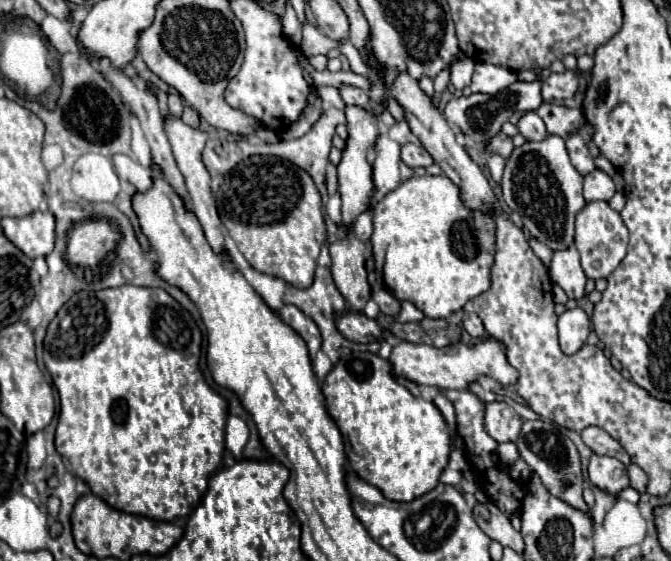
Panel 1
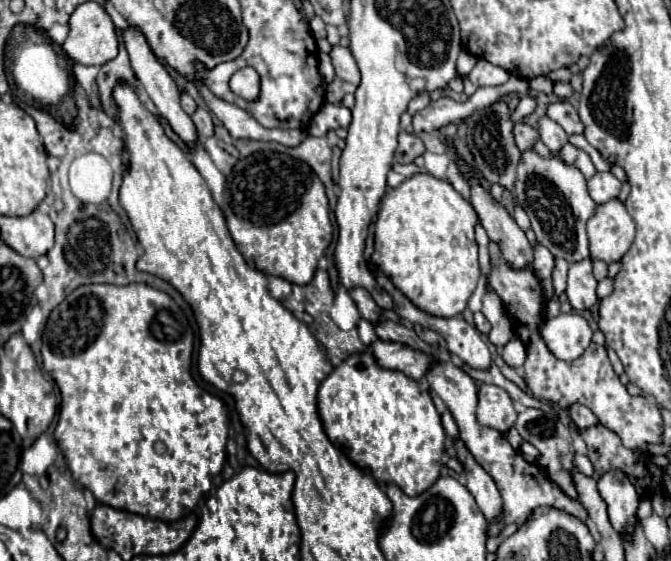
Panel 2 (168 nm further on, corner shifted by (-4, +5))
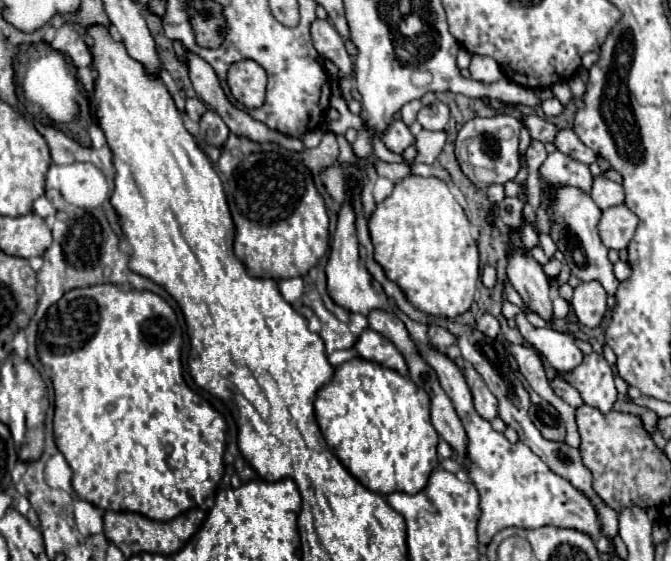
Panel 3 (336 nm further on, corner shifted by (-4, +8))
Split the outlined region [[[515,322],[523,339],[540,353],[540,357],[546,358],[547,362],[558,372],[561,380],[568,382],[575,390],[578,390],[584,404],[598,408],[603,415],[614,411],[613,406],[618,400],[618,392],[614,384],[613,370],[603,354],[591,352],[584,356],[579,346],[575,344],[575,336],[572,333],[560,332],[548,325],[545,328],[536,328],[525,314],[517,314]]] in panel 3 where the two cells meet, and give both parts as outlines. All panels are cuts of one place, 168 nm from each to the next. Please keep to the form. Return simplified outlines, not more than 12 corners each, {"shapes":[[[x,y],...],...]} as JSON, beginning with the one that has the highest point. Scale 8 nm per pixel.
{"shapes":[[[525,314],[515,322],[523,339],[558,373],[581,364],[572,333],[536,328]],[[591,352],[558,376],[606,415],[618,400],[603,354]]]}

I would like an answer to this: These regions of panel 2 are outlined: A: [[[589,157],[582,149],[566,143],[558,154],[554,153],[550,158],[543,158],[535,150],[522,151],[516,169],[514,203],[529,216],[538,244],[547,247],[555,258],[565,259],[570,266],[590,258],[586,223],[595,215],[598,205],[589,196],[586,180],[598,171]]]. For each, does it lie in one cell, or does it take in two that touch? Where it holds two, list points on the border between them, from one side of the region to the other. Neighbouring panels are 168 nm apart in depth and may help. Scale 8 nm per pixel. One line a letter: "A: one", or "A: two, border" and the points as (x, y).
A: two, border (558, 154), (564, 162), (574, 166), (585, 180)

